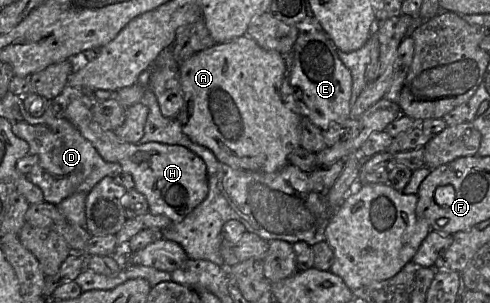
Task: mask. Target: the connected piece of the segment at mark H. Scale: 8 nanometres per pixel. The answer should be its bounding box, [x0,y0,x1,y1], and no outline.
[62,92,208,223]

